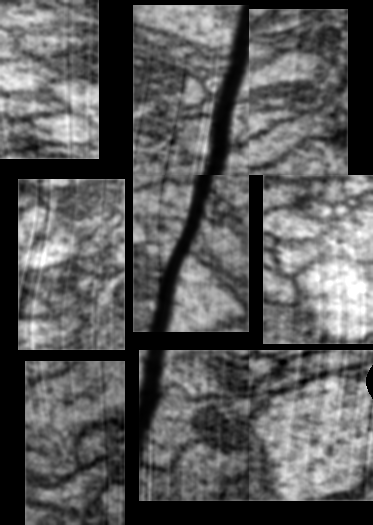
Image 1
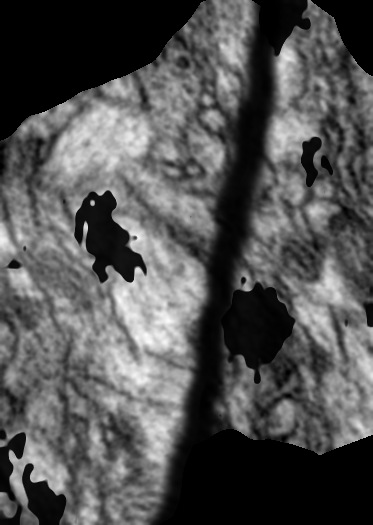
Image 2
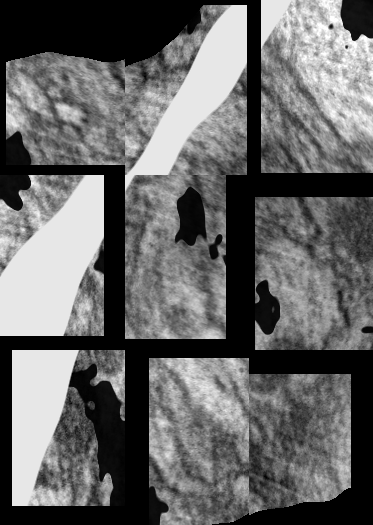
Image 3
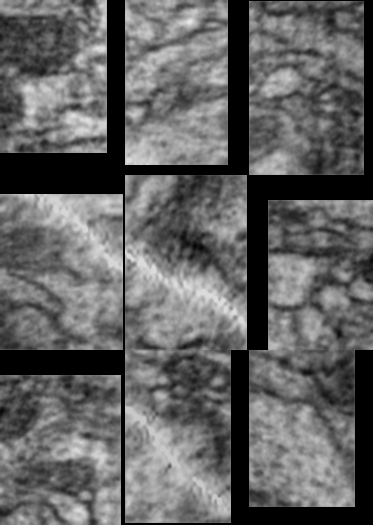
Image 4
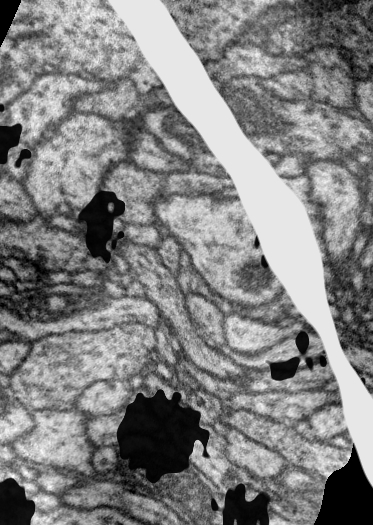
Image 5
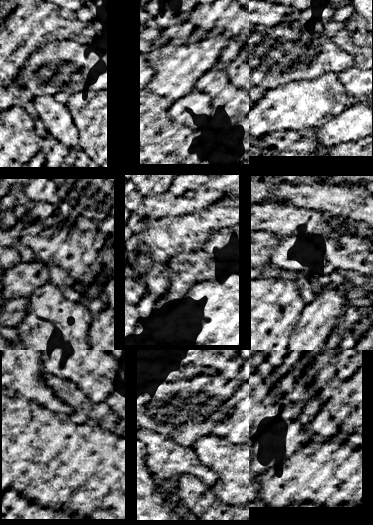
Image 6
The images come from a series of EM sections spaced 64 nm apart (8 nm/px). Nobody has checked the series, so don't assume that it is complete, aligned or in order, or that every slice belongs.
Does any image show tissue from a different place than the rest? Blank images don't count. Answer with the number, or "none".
none

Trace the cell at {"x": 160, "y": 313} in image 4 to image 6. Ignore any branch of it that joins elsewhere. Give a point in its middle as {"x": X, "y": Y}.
{"x": 333, "y": 474}

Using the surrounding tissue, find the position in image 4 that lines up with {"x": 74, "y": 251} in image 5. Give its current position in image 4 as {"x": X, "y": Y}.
{"x": 215, "y": 435}

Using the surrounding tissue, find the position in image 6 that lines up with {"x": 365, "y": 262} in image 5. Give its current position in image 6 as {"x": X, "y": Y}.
{"x": 342, "y": 322}

